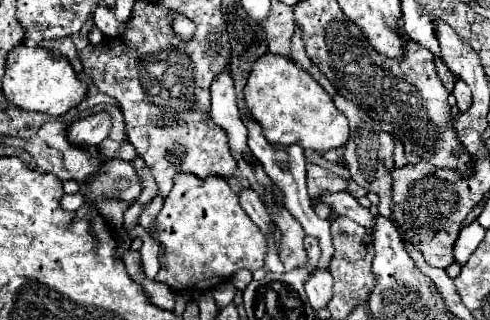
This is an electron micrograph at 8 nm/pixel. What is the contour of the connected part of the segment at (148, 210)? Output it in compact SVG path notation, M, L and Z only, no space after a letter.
M156 195L144 209L142 209L142 213L140 213L140 219L138 219L138 223L146 229L146 231L150 231L152 229L152 225L154 225L154 215L160 211L160 207L162 207L162 195Z

